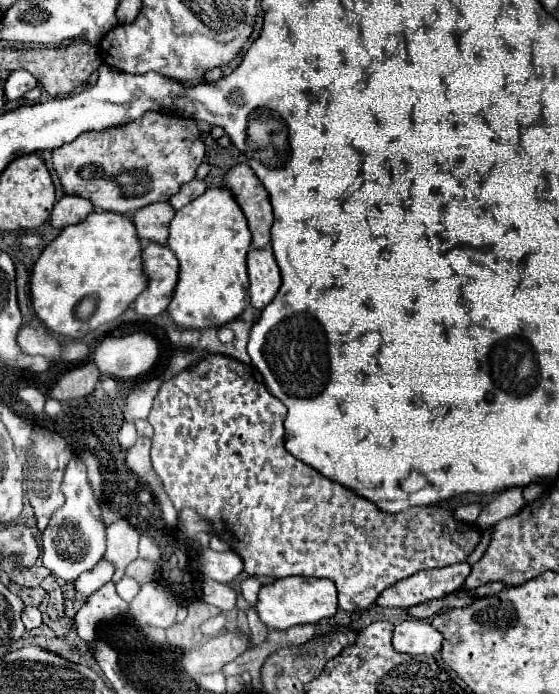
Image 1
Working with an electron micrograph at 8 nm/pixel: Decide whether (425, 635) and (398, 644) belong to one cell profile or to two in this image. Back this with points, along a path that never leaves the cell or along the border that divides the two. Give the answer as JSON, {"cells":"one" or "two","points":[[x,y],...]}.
{"cells":"one","points":[[421,634]]}

